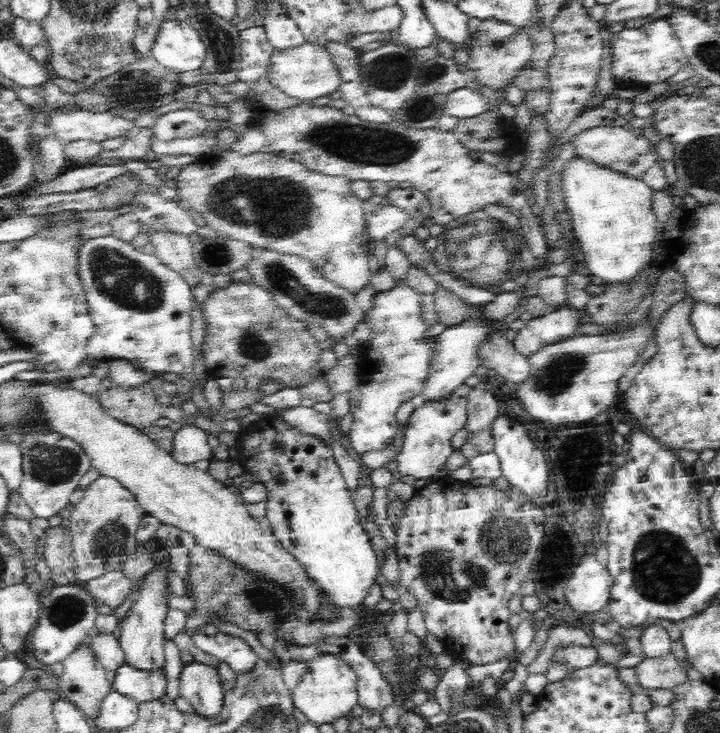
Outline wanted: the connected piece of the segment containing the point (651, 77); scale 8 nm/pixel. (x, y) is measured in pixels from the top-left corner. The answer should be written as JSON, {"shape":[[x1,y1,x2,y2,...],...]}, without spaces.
{"shape":[[666,18,650,21,638,28,614,27,606,31,613,48,612,76,617,88,646,88,668,81,688,63,675,30]]}

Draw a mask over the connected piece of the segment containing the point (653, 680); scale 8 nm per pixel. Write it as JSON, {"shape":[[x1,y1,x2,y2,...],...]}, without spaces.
{"shape":[[672,653,640,660,634,666,640,689,672,689,674,686,687,682,688,666,691,662,686,660,687,657,679,660]]}

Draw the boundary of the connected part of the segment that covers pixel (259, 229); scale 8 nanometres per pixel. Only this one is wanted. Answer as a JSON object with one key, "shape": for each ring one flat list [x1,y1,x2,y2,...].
{"shape":[[216,150,214,154,203,157,200,161,191,163,181,167,181,171,175,177,177,181,177,192,182,202,188,202,186,211,198,212,204,217,207,225,215,231,216,235,224,236,227,239,239,240,251,244,256,249,266,249,272,252,279,252,285,255,301,256,309,260,312,264,317,265,321,270,321,274,328,280,336,283,338,286,349,290,350,292,358,292,364,286,369,284,371,271,368,269,369,252,371,251,370,242,368,242,368,233,366,233,366,221,364,215,364,206,366,202,356,199,356,196,351,194,351,182,341,176,327,176,314,172,306,168,305,164,284,158,281,154,275,155,268,153,265,150,255,152,254,154,240,154,234,150]]}

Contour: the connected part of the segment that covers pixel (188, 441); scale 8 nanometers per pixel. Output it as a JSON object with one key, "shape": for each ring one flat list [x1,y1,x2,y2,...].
{"shape":[[184,424,175,432,171,455,182,464,189,465,212,459,206,431,194,424]]}

